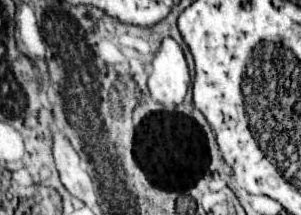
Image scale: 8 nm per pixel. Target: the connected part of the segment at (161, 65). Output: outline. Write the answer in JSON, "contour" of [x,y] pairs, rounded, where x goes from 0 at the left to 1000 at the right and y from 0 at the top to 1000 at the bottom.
{"contour":[[[551,177],[505,288],[492,419],[505,456],[558,502],[605,484],[631,400],[631,335],[605,223],[578,177]]]}

